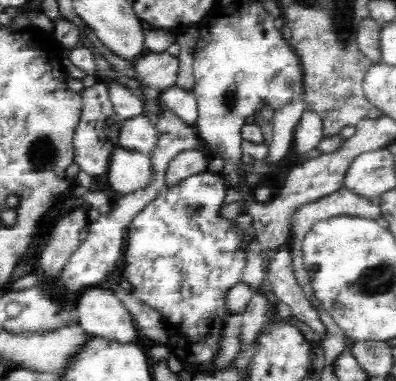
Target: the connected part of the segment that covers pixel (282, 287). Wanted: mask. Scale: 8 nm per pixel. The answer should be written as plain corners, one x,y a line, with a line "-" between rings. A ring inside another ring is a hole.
288,244
280,246
276,252
268,256
268,266
264,268
267,272
268,281
277,300
281,300
290,307
291,314
296,316
300,322
310,326
318,336
324,339
326,336
326,325
320,320
318,310
304,297
292,265
292,255

